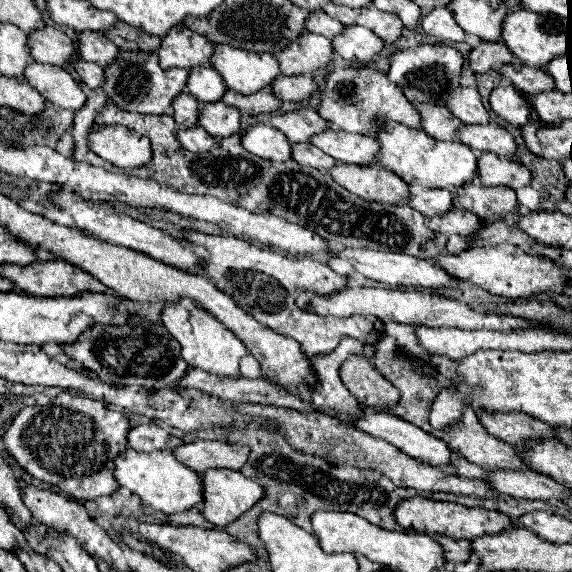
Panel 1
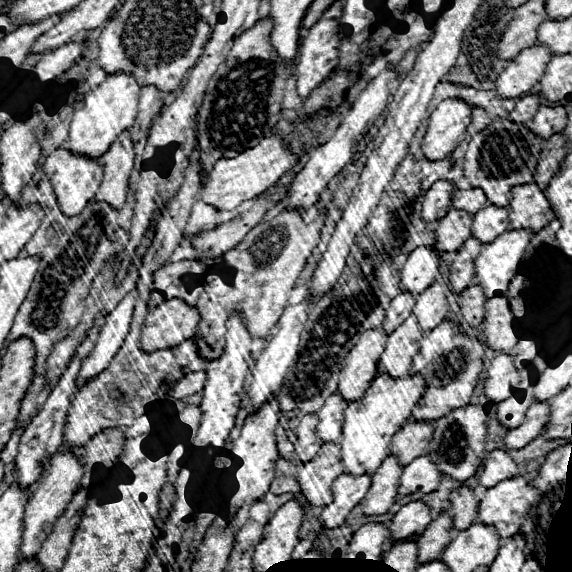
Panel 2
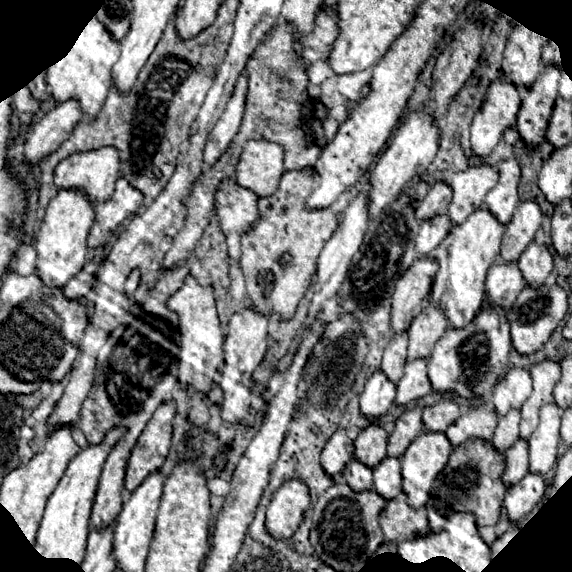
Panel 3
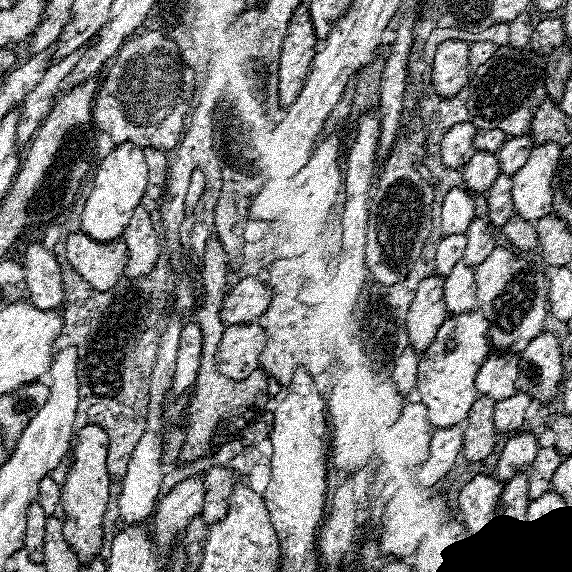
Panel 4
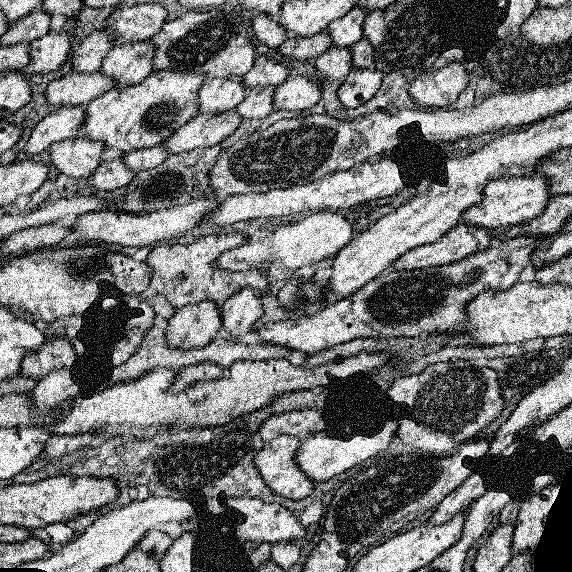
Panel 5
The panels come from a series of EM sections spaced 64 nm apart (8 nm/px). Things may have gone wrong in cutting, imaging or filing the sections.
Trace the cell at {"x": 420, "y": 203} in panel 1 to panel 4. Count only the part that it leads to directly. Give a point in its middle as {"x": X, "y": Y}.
{"x": 404, "y": 374}

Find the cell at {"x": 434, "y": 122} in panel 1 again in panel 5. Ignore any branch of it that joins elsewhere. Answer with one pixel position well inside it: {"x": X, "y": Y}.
{"x": 128, "y": 64}

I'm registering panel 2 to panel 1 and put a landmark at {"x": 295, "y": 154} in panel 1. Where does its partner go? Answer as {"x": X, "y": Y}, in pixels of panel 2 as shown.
{"x": 398, "y": 303}

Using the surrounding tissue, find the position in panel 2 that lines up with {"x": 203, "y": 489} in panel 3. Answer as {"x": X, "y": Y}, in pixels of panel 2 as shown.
{"x": 382, "y": 70}

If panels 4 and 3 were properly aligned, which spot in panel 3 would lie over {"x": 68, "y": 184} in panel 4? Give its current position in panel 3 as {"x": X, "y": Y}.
{"x": 25, "y": 210}

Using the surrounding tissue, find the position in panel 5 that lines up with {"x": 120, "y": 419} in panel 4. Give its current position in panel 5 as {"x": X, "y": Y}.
{"x": 129, "y": 457}

